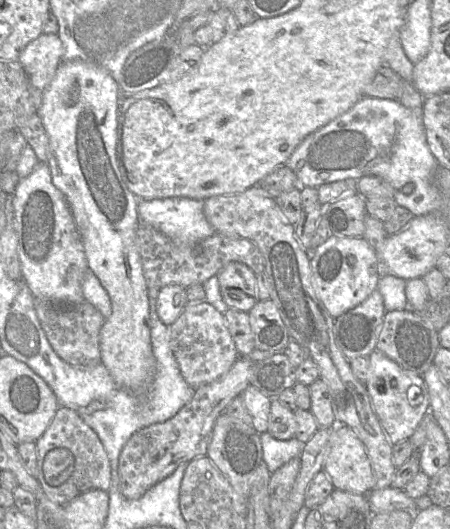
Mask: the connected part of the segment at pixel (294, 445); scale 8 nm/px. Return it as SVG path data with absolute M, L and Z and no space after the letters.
M268 432L260 435L263 461L272 474L289 460L300 457L305 444L295 437L289 440L277 440Z

